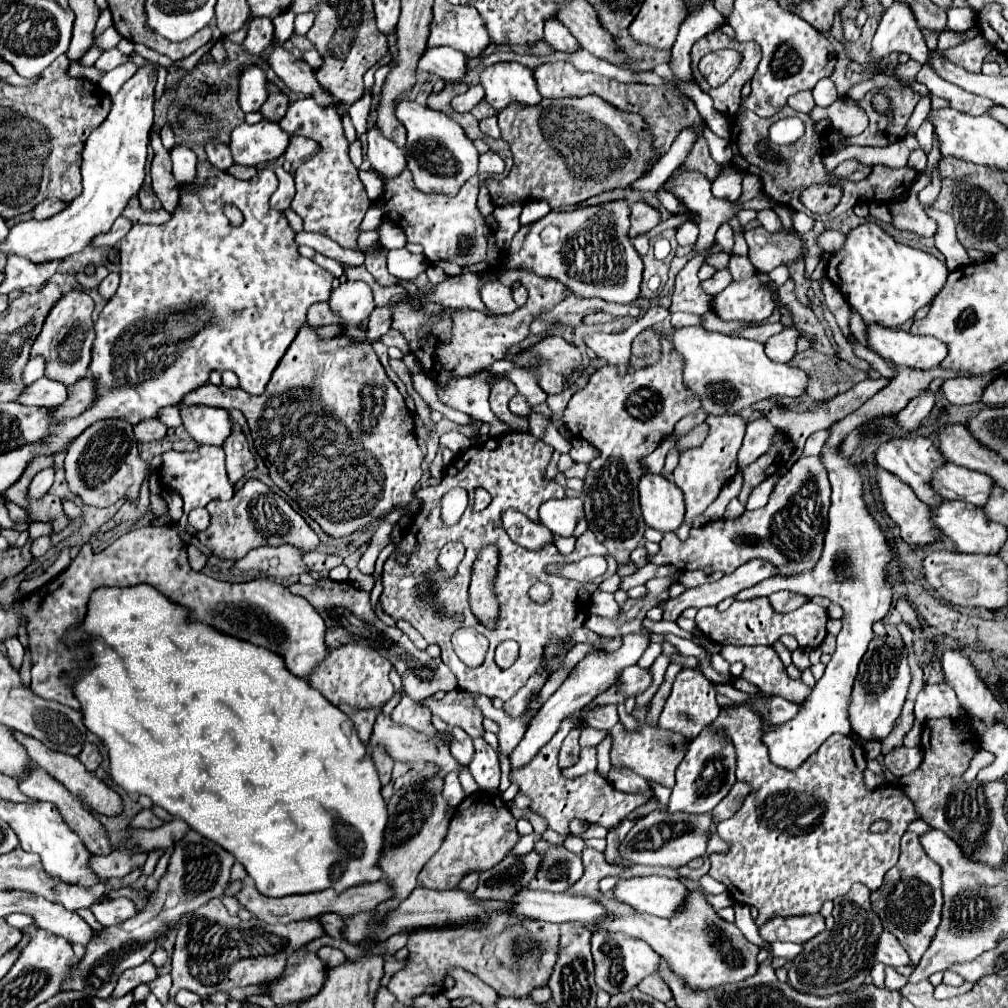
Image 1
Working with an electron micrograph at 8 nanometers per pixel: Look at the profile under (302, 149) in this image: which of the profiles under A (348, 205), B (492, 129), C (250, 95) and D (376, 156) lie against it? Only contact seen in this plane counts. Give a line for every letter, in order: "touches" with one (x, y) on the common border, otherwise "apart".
A: touches (310, 139)
B: apart
C: apart
D: apart

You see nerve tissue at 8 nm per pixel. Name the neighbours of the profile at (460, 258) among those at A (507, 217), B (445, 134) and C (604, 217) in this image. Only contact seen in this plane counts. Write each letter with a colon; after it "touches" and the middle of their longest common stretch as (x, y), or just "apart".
A: touches (497, 241)
B: touches (438, 192)
C: touches (500, 260)

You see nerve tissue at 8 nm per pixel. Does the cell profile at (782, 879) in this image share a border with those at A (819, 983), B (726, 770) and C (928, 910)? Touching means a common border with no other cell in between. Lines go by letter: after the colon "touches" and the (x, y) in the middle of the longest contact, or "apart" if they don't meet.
A: touches (852, 886)
B: touches (733, 746)
C: touches (894, 866)

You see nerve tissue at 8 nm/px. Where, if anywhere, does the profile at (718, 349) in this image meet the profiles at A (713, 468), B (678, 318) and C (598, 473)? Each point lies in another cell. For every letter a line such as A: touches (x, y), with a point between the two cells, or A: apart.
A: touches (725, 414)
B: touches (688, 326)
C: touches (682, 372)

